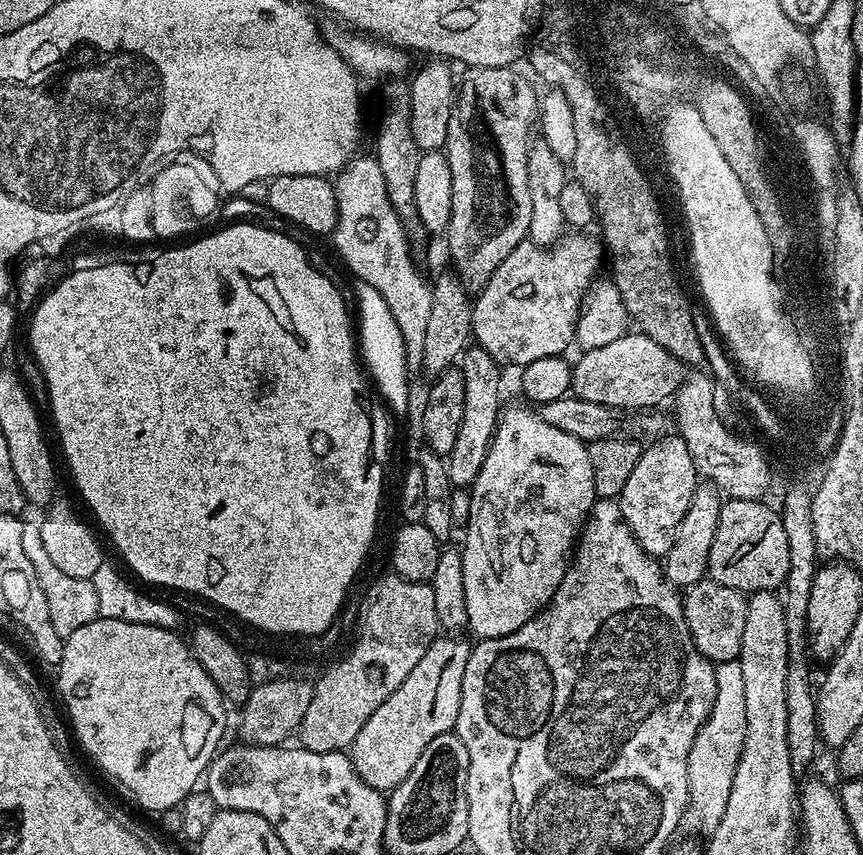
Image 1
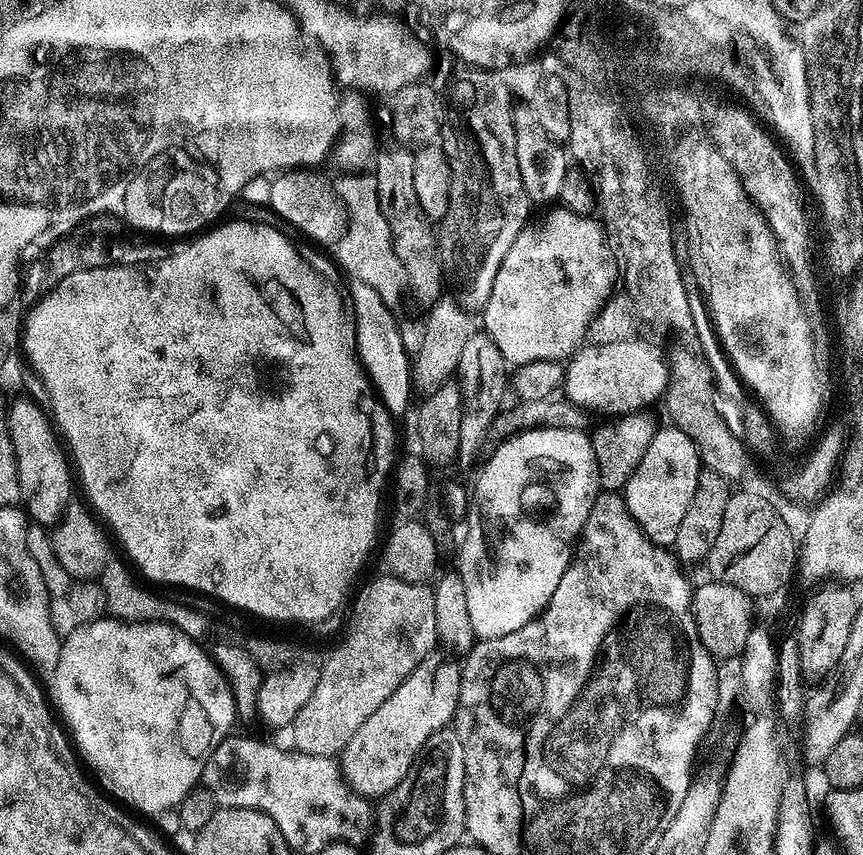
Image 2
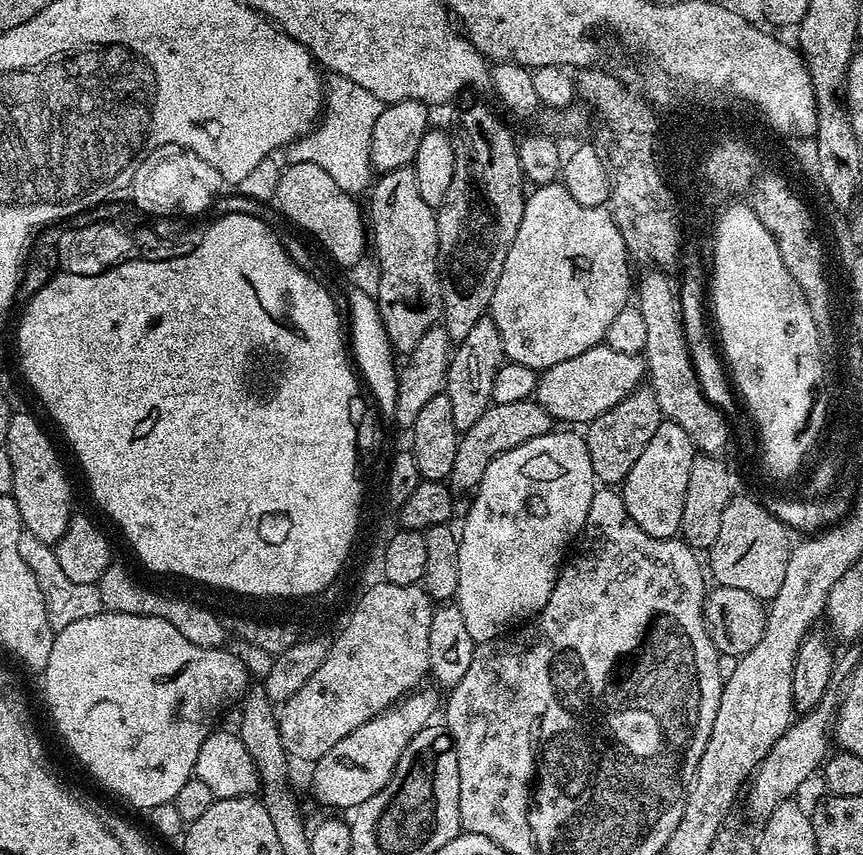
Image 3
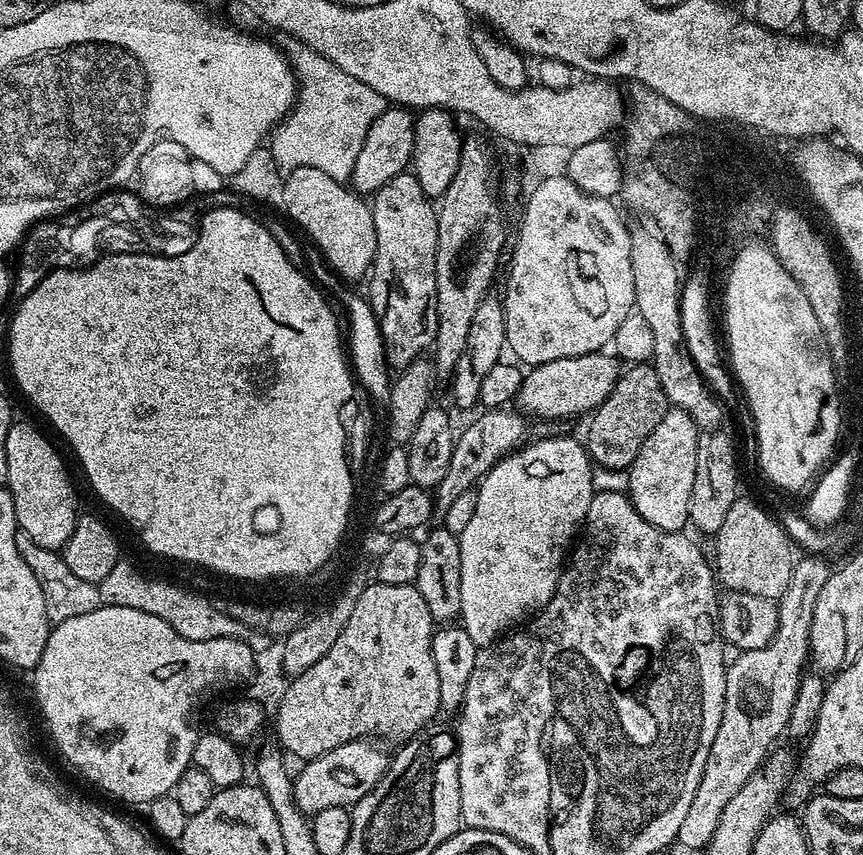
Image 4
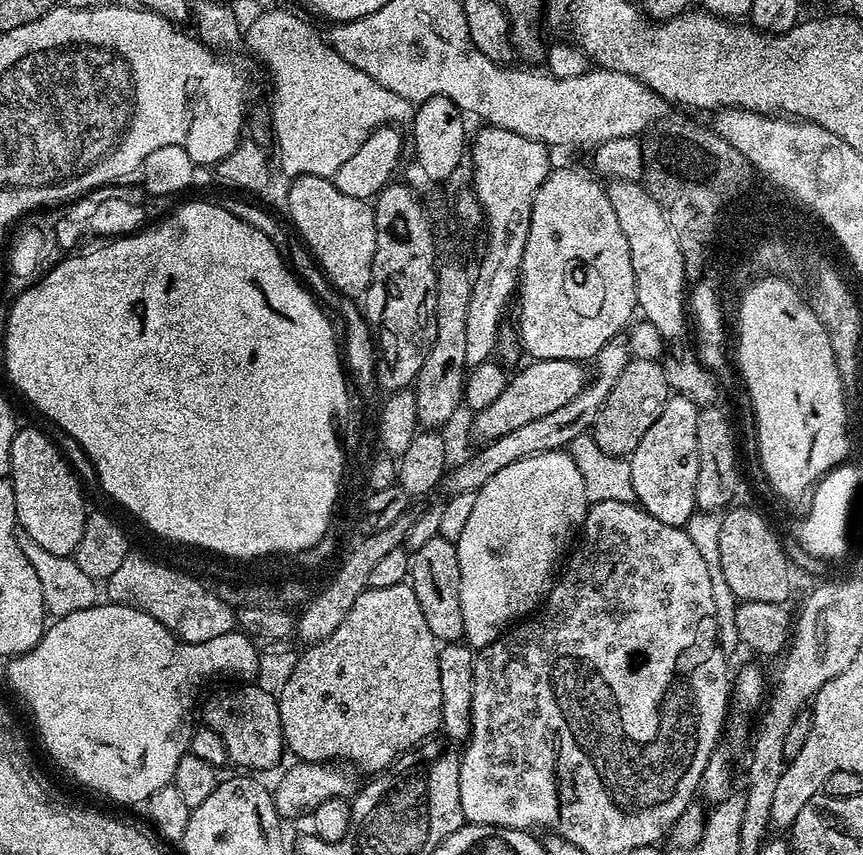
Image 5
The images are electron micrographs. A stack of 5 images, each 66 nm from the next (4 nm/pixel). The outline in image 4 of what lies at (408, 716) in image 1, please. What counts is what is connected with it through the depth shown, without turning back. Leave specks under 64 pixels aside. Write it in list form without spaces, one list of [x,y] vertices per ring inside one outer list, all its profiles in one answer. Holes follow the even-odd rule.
[[[371,739],[351,740],[342,746],[334,746],[321,756],[307,761],[292,781],[294,802],[305,814],[315,814],[318,810],[330,810],[330,806],[342,806],[351,809],[366,794],[378,786],[390,763],[389,753],[384,753]]]

